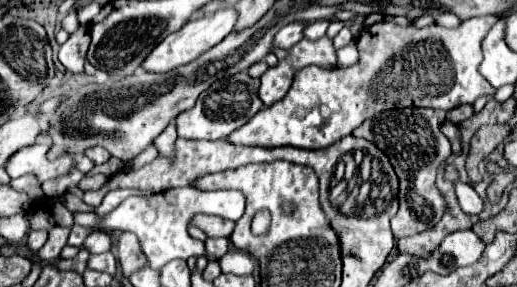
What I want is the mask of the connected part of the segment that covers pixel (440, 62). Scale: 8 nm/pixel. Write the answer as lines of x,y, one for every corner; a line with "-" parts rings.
477,16
465,20
459,28
443,28
439,24
427,28
401,28
391,20
373,24
365,28
359,36
359,62
349,68
319,68
307,66
295,72
293,84
285,98
259,110
243,128
231,132
227,142
243,146
295,146
307,150
319,150
335,144
343,136
351,134
363,120
379,114
381,110
401,108
401,106
421,106
433,110
453,110
461,104
473,104
479,96
493,96
495,88
479,74
479,64
483,60
481,40
497,22
497,16

